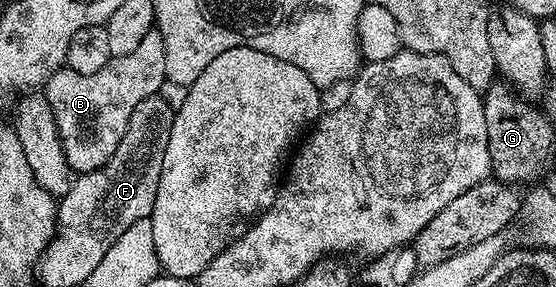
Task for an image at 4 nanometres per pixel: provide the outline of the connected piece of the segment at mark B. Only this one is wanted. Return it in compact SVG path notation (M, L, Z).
M156 30L144 35L138 47L130 50L125 56L113 56L102 70L94 74L78 74L73 68L64 66L55 72L46 85L46 95L50 102L50 110L54 114L54 122L58 126L58 134L62 142L62 150L66 154L66 162L73 173L92 172L100 168L118 150L118 142L126 134L126 126L130 122L130 114L138 106L141 98L157 95L160 87L165 87L165 50L164 37Z

